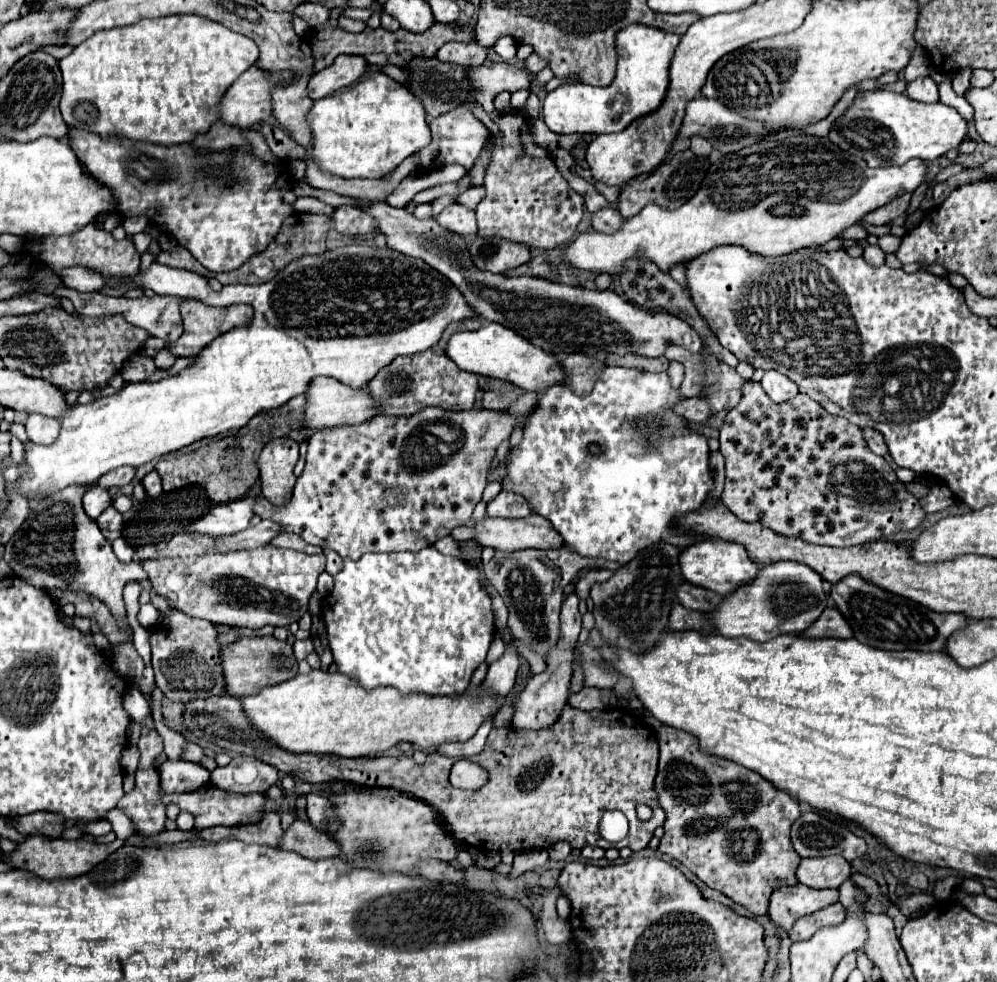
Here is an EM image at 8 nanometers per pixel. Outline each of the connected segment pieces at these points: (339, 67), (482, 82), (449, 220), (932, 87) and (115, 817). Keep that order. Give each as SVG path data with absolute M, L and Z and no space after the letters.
M339 55L333 65L325 67L323 71L315 73L313 79L309 81L309 97L321 99L325 95L331 95L333 91L351 85L357 81L363 73L367 71L367 61L361 55Z
M493 63L493 65L477 65L467 71L467 83L471 87L471 95L477 97L477 103L491 115L493 99L501 91L517 91L529 89L529 73L525 69L517 69L509 63Z
M449 205L437 215L437 223L457 235L475 235L477 223L475 223L475 211L463 207L463 205Z
M919 77L913 83L907 83L905 95L915 99L915 101L925 101L925 103L937 103L939 101L937 83L931 77Z
M117 809L109 811L103 819L111 821L117 839L127 839L127 837L131 837L131 835L135 833L135 831L133 831L133 823L129 823L129 817L127 817L127 815L121 815Z

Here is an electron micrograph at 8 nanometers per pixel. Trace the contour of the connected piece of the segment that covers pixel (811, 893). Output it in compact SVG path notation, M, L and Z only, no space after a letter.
M805 885L795 887L779 887L771 895L769 903L769 917L785 931L791 929L795 919L803 915L811 915L827 905L839 901L837 889L809 889Z

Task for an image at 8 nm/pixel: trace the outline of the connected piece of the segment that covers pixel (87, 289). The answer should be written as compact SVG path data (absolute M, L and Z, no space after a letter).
M81 267L63 271L61 281L63 281L65 287L75 289L75 291L79 291L79 293L91 293L91 291L99 291L99 289L105 287L101 275L97 275L95 271L85 271L85 269L81 269Z

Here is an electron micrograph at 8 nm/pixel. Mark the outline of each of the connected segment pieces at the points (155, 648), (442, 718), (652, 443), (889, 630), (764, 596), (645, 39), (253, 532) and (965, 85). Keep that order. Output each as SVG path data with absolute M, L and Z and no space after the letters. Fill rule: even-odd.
M177 609L159 611L161 623L151 631L151 665L155 671L155 683L173 701L207 699L223 695L221 691L221 667L217 663L217 627L203 619L193 619Z
M311 671L307 675L297 675L289 681L283 681L279 685L271 685L271 687L263 687L259 693L249 695L249 697L241 697L241 705L245 711L245 717L251 723L251 729L255 729L259 735L263 735L265 739L273 741L277 747L289 751L289 753L315 753L315 755L343 755L343 757L365 757L365 755L373 755L377 751L387 751L389 747L397 745L399 741L409 741L413 745L419 745L421 749L433 749L441 743L447 741L467 741L469 737L475 735L475 731L479 729L479 725L489 717L495 715L497 709L503 705L503 699L493 699L493 697L485 697L483 701L473 701L469 699L469 695L461 695L461 699L441 699L441 697L427 697L427 695L397 695L397 689L391 687L377 687L371 693L367 693L361 685L353 683L353 679L349 679L347 675L341 673L327 673L327 671Z
M601 367L597 369L597 381L595 387L589 395L567 395L567 389L563 385L553 385L547 391L543 391L543 395L537 401L537 407L533 409L533 413L529 415L525 427L523 427L523 439L519 445L511 447L509 453L509 463L507 463L507 477L511 483L511 489L517 495L523 495L529 503L531 509L549 519L551 525L555 527L555 531L563 537L565 547L569 547L571 551L583 555L583 557L595 557L595 559L609 559L609 561L617 561L621 565L629 563L629 559L633 559L633 555L637 551L641 551L641 547L647 547L649 543L657 543L661 541L661 535L667 533L673 525L673 521L679 515L697 511L709 491L715 487L711 469L709 469L709 445L707 445L707 437L699 431L695 431L691 427L689 421L685 421L685 417L681 419L679 415L673 413L673 405L679 403L681 399L685 399L681 395L681 389L673 389L669 375L663 373L645 373L645 371L637 371L637 369L629 369L629 367ZM591 445L599 445L599 453L591 453L589 447Z
M847 575L831 589L831 599L837 609L853 627L855 639L877 649L915 649L915 651L945 651L947 639L957 631L967 627L967 617L963 613L937 613L911 599L889 593L861 575Z
M795 561L769 563L759 577L745 589L731 593L721 603L721 611L711 613L713 625L725 637L749 637L753 641L769 641L781 633L803 633L827 607L821 575L811 567Z
M631 23L615 35L617 71L609 87L585 83L563 83L549 91L543 101L543 117L555 133L613 133L625 129L631 121L655 111L669 85L669 63L679 43L679 35L661 31L643 23Z
M261 521L255 527L247 527L245 531L237 533L237 535L227 535L221 541L221 549L229 551L229 549L253 549L259 545L269 543L273 537L277 537L281 533L281 525L273 523L273 521Z
M965 67L965 69L959 69L957 73L955 73L955 77L953 77L953 89L959 93L959 95L963 95L967 89L969 89L969 77L971 77L971 67Z

